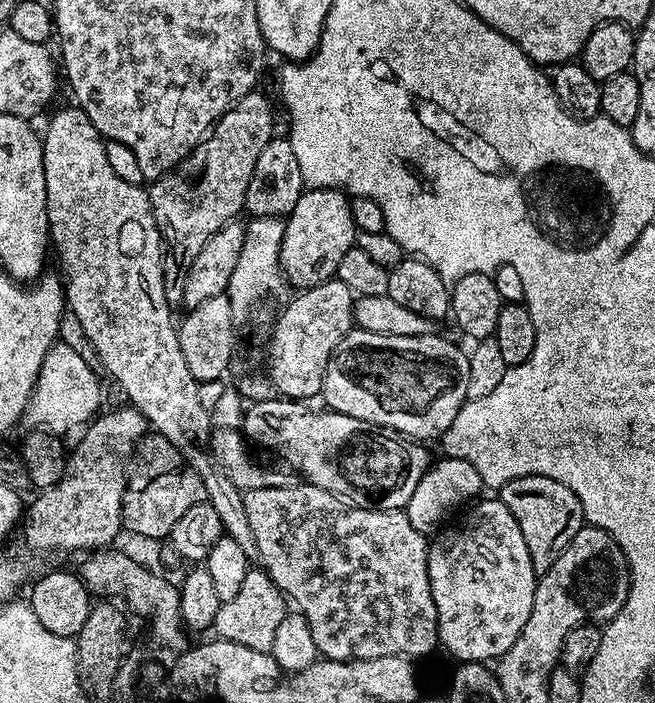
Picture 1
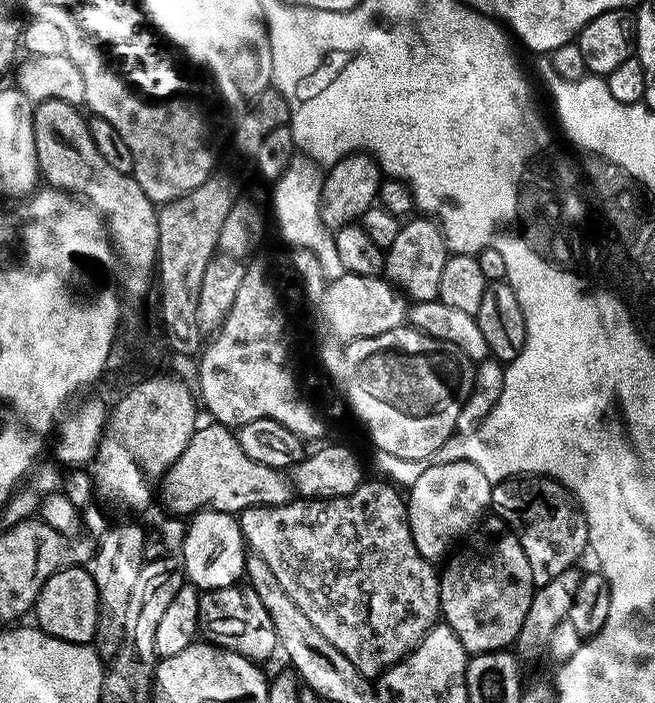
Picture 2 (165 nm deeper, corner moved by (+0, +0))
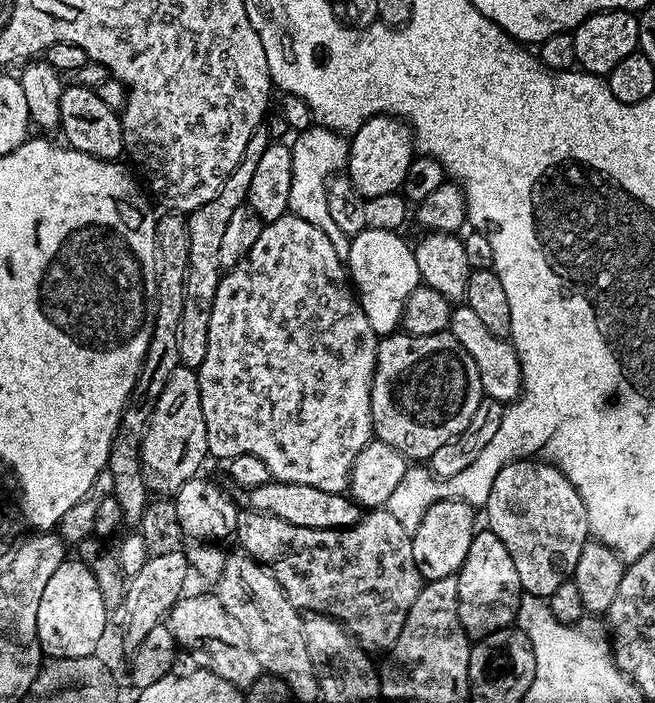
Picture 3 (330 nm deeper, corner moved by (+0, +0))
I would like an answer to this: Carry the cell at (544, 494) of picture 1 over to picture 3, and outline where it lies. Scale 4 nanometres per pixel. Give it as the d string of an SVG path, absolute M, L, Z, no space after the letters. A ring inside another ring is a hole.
M525 458L502 466L502 470L498 470L498 478L494 478L486 511L487 527L494 534L498 534L498 538L502 538L502 546L510 550L514 570L518 570L518 582L527 595L547 598L554 594L554 590L558 590L558 586L562 586L562 582L571 580L572 571L578 566L578 554L582 554L582 546L590 539L590 533L586 506L578 490L555 464L549 464L539 458Z

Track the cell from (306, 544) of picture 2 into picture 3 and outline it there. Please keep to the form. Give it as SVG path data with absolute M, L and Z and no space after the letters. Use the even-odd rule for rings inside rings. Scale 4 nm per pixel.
M383 507L365 511L359 522L349 528L322 530L310 530L310 526L290 526L290 522L282 522L282 518L274 518L270 514L240 510L236 513L234 540L260 564L271 567L272 576L282 586L286 598L290 598L292 605L301 613L332 616L366 650L388 650L395 644L398 634L402 634L406 614L410 614L410 606L414 606L414 598L418 598L422 587L411 550L412 538L413 533L407 532L398 518L394 518L387 507Z

